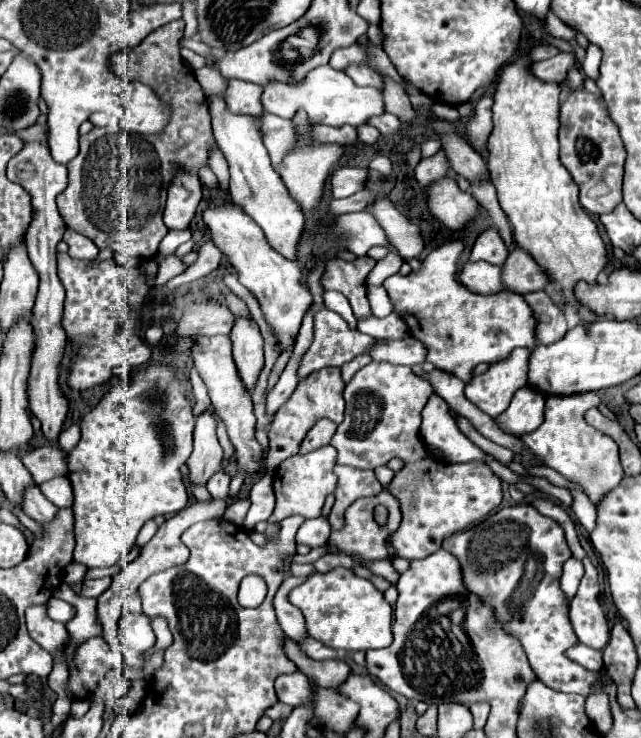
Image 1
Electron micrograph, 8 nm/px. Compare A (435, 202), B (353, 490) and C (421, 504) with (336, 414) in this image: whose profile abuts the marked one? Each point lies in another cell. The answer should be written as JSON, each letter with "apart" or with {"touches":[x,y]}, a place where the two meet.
{"A":"apart","B":"apart","C":{"touches":[345,405]}}

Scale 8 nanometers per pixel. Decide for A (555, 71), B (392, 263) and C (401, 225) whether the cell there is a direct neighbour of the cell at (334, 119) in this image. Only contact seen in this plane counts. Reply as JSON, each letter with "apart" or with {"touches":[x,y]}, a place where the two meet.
{"A":"apart","B":"apart","C":"apart"}

